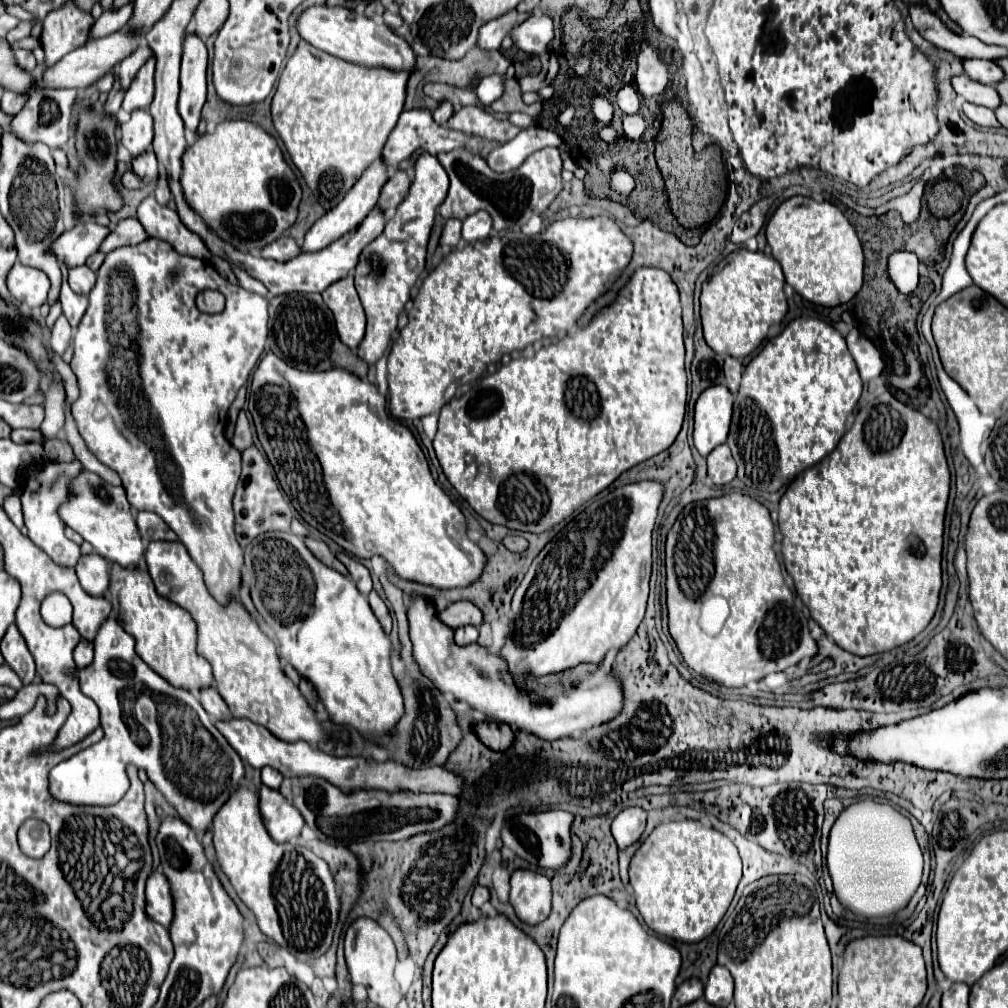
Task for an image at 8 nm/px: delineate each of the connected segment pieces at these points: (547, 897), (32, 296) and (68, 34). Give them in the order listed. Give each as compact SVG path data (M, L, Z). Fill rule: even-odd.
M517 870L511 876L511 906L529 926L541 924L551 912L551 882L543 874Z
M15 262L15 266L7 274L7 288L17 300L25 302L29 308L39 308L47 302L49 278L41 270L33 270Z
M65 4L57 12L49 12L43 20L41 46L45 50L45 64L57 64L65 54L77 50L91 38L91 28L95 18L91 12L77 8L75 4Z

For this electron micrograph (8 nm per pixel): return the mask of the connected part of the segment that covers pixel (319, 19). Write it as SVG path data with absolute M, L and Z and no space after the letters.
M323 6L307 8L297 20L297 30L303 40L317 46L319 50L325 50L337 58L349 60L365 68L387 68L393 72L401 70L415 72L417 68L415 54L401 36L397 36L381 20L371 20L347 8L323 8Z

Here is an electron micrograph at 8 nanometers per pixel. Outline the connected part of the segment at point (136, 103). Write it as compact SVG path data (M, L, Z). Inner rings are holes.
M149 58L133 78L131 86L127 88L123 110L133 112L137 108L149 108L153 100L153 72L155 72L155 60Z

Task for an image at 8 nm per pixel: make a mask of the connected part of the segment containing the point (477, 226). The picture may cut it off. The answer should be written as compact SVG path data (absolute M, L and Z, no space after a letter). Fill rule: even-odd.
M475 212L463 220L463 238L467 242L483 240L489 236L491 230L491 216L487 212Z

